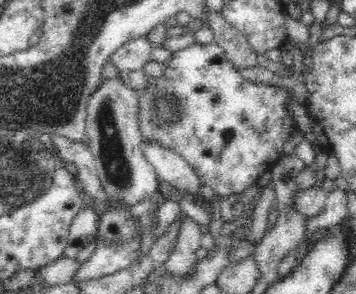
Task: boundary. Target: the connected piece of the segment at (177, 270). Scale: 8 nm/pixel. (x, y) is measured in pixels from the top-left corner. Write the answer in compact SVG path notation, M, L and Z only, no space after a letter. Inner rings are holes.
M180 212L177 217L180 218L182 227L180 227L174 251L163 265L164 272L174 277L192 273L194 263L198 260L196 259L196 251L200 249L200 237L202 235L200 226L192 218L183 212Z

